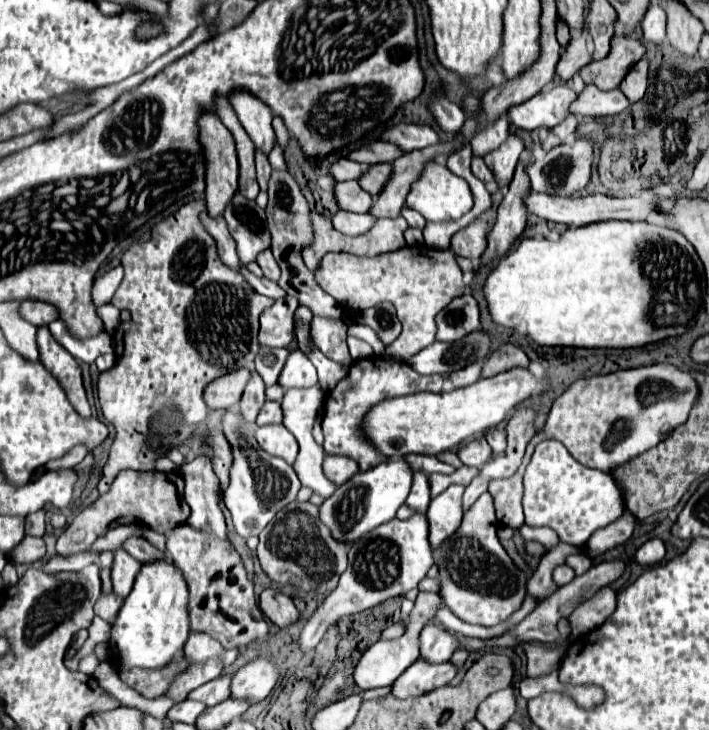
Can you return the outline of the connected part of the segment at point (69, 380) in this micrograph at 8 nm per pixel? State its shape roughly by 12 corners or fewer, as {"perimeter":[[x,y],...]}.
{"perimeter":[[38,328],[41,364],[57,378],[79,416],[89,418],[78,362]]}

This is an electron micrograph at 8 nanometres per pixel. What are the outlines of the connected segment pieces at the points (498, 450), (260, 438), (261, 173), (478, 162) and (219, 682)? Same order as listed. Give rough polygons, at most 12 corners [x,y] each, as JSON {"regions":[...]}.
{"regions":[[[493,428],[485,434],[493,454],[505,454],[505,430]],[[281,424],[257,428],[263,450],[293,464],[295,436]],[[255,150],[257,182],[267,190],[271,164],[267,154]],[[473,156],[471,172],[483,184],[495,182],[493,172],[483,158]],[[231,676],[191,690],[187,698],[207,708],[229,698]]]}

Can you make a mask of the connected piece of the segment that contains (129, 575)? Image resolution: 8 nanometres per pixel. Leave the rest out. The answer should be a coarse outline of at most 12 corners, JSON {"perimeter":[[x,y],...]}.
{"perimeter":[[115,550],[113,592],[121,598],[133,588],[141,562]]}

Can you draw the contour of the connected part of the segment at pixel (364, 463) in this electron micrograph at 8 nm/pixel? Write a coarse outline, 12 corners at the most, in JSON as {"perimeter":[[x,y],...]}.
{"perimeter":[[383,356],[355,360],[327,394],[323,448],[367,470],[385,460],[361,434],[383,398],[441,392],[443,376]]}

